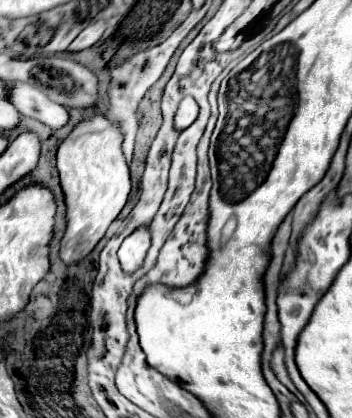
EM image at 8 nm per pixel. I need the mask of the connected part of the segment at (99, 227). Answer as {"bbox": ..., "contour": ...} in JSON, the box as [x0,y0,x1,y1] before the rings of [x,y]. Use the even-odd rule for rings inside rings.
{"bbox":[56,114,130,264],"contour":[[[92,114],[84,116],[58,146],[56,166],[66,196],[68,218],[68,228],[60,244],[60,258],[64,264],[86,258],[128,200],[130,174],[122,154],[122,140],[120,126],[114,120],[106,118],[104,114]]]}

